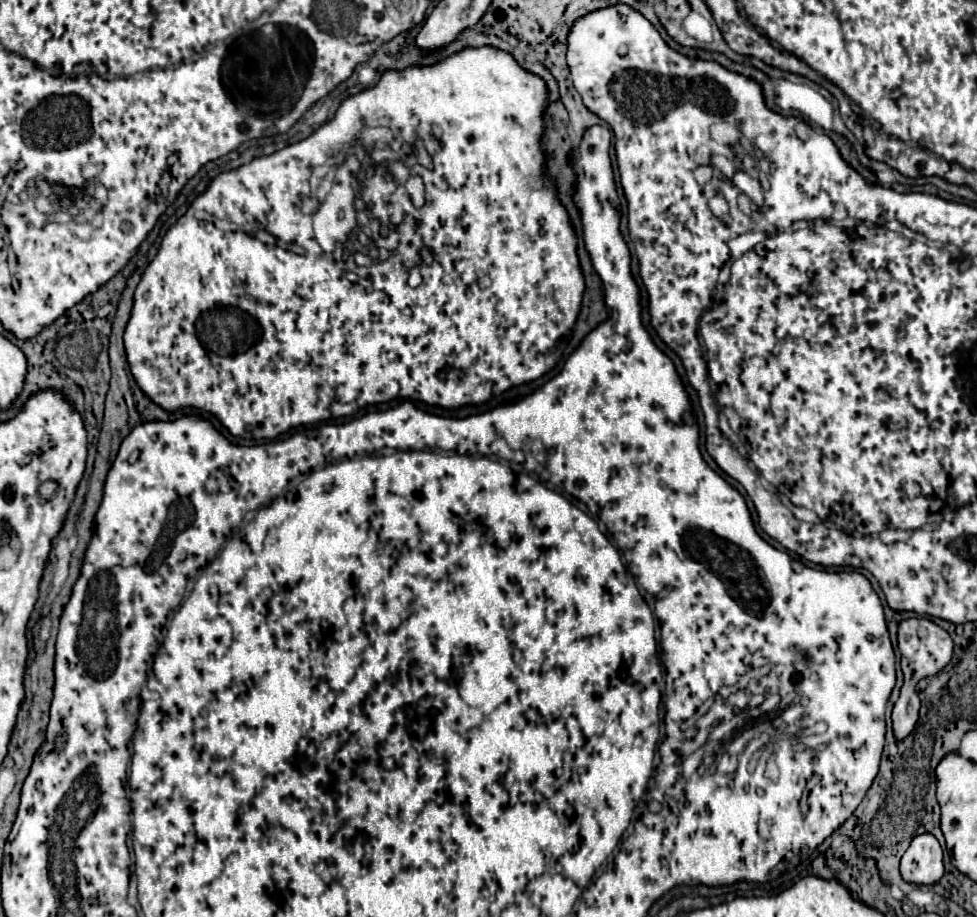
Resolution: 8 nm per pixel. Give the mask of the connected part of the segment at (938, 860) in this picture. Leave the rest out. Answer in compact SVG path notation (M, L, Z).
M920 834L912 840L900 862L900 874L906 882L932 886L944 876L942 848L932 834Z

